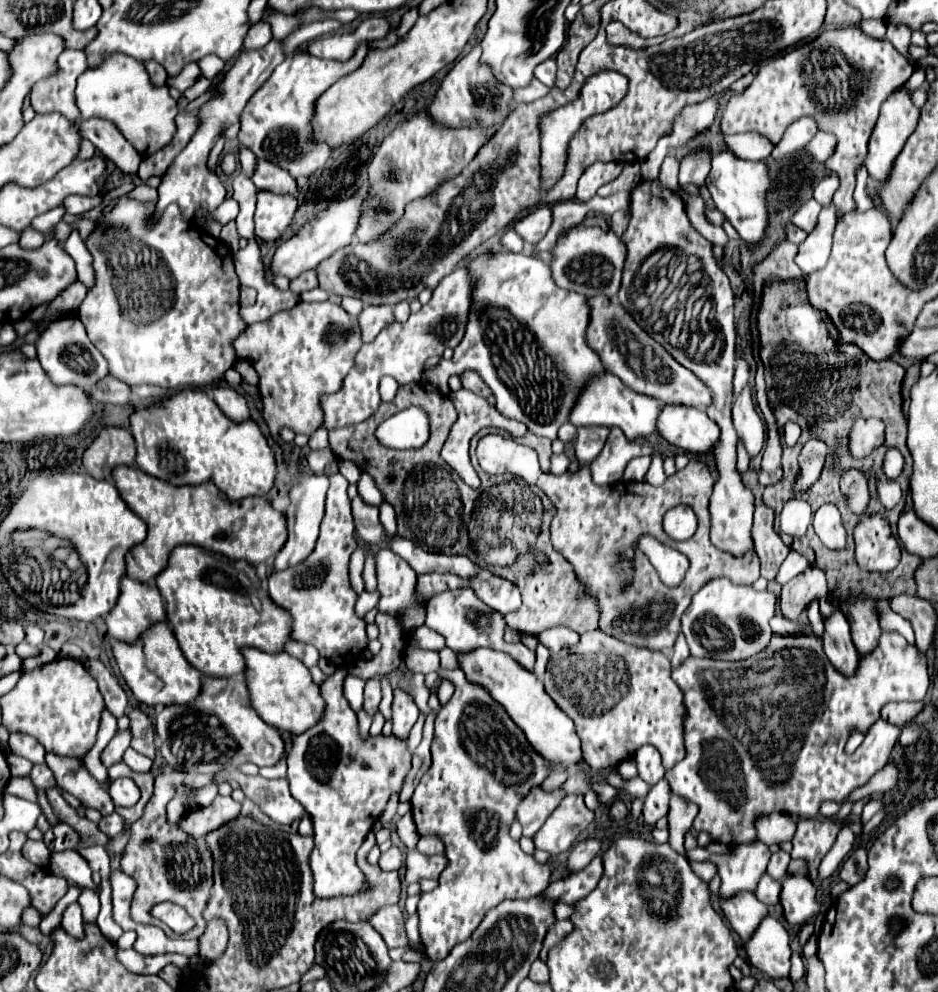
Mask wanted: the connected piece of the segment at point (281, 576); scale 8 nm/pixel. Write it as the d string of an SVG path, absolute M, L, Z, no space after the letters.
M340 472L328 474L328 480L330 488L326 498L326 516L322 520L316 548L302 564L272 572L268 578L268 590L272 600L292 614L294 640L314 644L320 650L322 658L326 658L334 666L348 666L354 664L366 650L368 634L366 622L354 612L358 594L352 590L348 580L348 560L358 546L354 538L350 498L346 494L348 480Z

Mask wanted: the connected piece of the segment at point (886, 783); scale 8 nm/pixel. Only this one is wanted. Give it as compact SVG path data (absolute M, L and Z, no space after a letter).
M886 764L880 770L880 774L874 776L872 782L868 782L868 786L862 786L862 790L858 788L848 800L862 800L862 798L866 798L868 794L874 794L874 792L886 792L896 784L896 778L898 778L898 768L894 764Z

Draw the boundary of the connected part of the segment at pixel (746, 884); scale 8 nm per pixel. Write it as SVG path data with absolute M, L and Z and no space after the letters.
M752 842L736 848L728 856L708 856L704 848L694 848L686 852L690 860L712 860L718 866L718 874L722 878L720 896L732 898L738 892L754 892L754 886L758 886L758 878L762 878L762 872L766 872L766 864L770 860L770 850L764 842Z

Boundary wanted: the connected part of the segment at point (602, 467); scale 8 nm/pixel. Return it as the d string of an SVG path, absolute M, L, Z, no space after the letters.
M612 428L604 450L590 464L592 480L596 484L620 482L622 474L624 474L624 468L632 458L652 453L648 446L640 446L638 442L628 442L628 438L622 434L622 430Z

